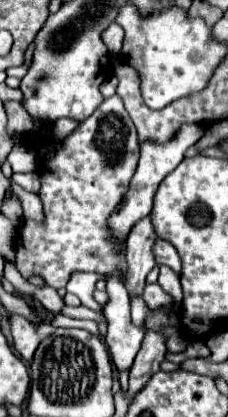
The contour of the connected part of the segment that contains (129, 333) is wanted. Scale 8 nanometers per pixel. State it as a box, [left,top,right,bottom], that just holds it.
[103,273,143,373]

